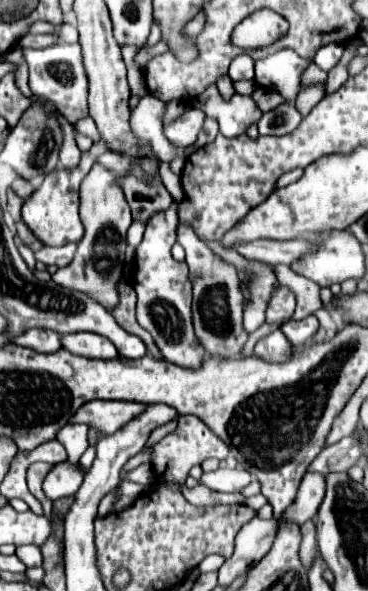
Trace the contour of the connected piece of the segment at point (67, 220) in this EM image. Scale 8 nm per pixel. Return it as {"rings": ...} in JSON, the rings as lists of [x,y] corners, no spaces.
{"rings":[[[100,140],[100,144],[92,146],[88,152],[82,154],[82,162],[78,168],[74,168],[74,170],[62,168],[62,170],[54,170],[50,174],[46,174],[42,186],[24,202],[22,220],[34,232],[34,236],[38,236],[38,240],[42,240],[44,246],[62,246],[68,242],[78,242],[82,238],[84,226],[78,216],[78,188],[80,188],[80,182],[84,180],[84,176],[90,172],[96,156],[102,152],[108,152],[108,148]]]}

